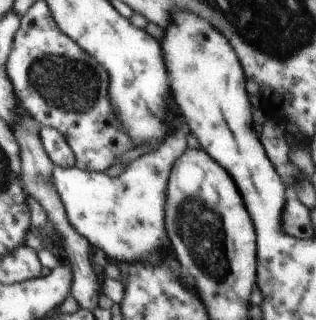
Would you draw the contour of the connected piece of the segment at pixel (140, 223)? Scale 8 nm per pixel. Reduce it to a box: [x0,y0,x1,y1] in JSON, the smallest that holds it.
[52,116,191,264]

